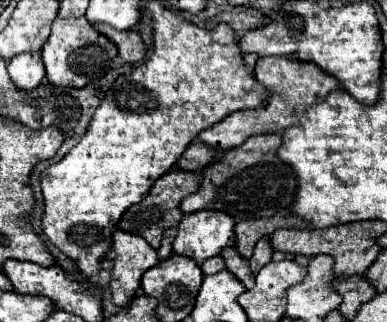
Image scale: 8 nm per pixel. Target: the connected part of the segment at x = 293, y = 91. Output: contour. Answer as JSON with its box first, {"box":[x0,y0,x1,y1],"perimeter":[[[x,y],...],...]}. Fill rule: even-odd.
{"box":[198,57,340,149],"perimeter":[[[268,57],[268,59],[258,59],[256,63],[256,79],[260,81],[260,85],[266,87],[268,97],[262,101],[262,105],[254,111],[236,111],[230,113],[226,119],[222,119],[220,123],[204,129],[198,135],[198,141],[212,147],[212,149],[232,149],[238,147],[240,143],[244,143],[248,137],[252,135],[266,135],[266,133],[276,133],[280,135],[286,127],[294,125],[294,115],[292,111],[298,105],[312,105],[318,101],[316,95],[320,95],[320,101],[324,101],[324,97],[338,89],[340,83],[326,75],[320,67],[316,67],[314,63],[304,63],[304,61],[296,61],[296,59],[286,59],[286,57]]]}

